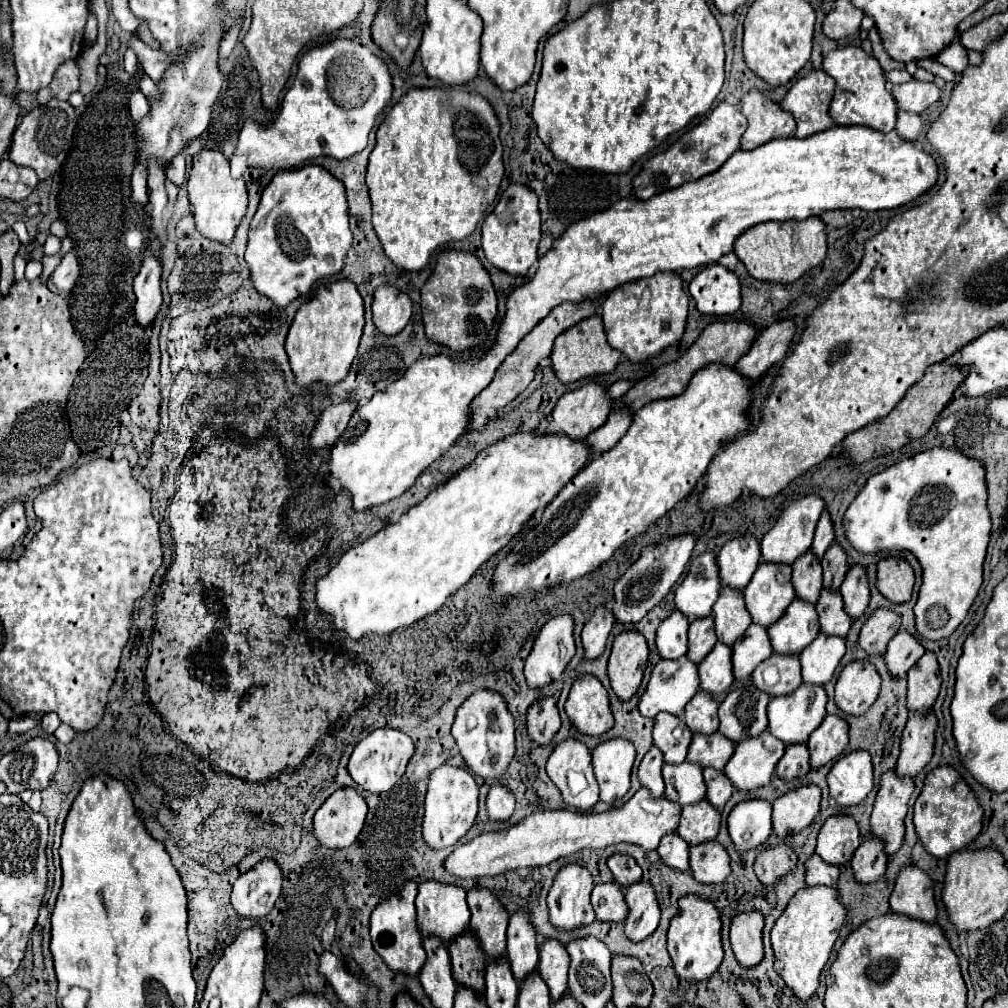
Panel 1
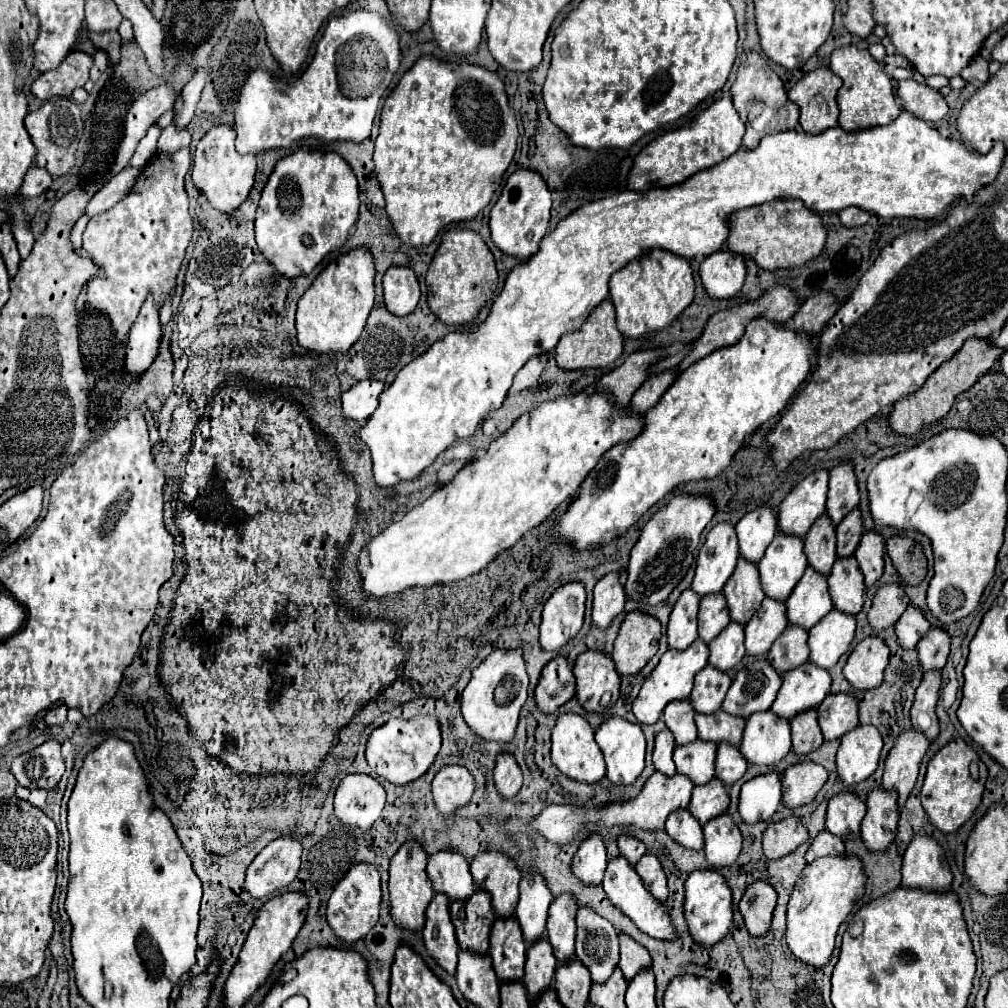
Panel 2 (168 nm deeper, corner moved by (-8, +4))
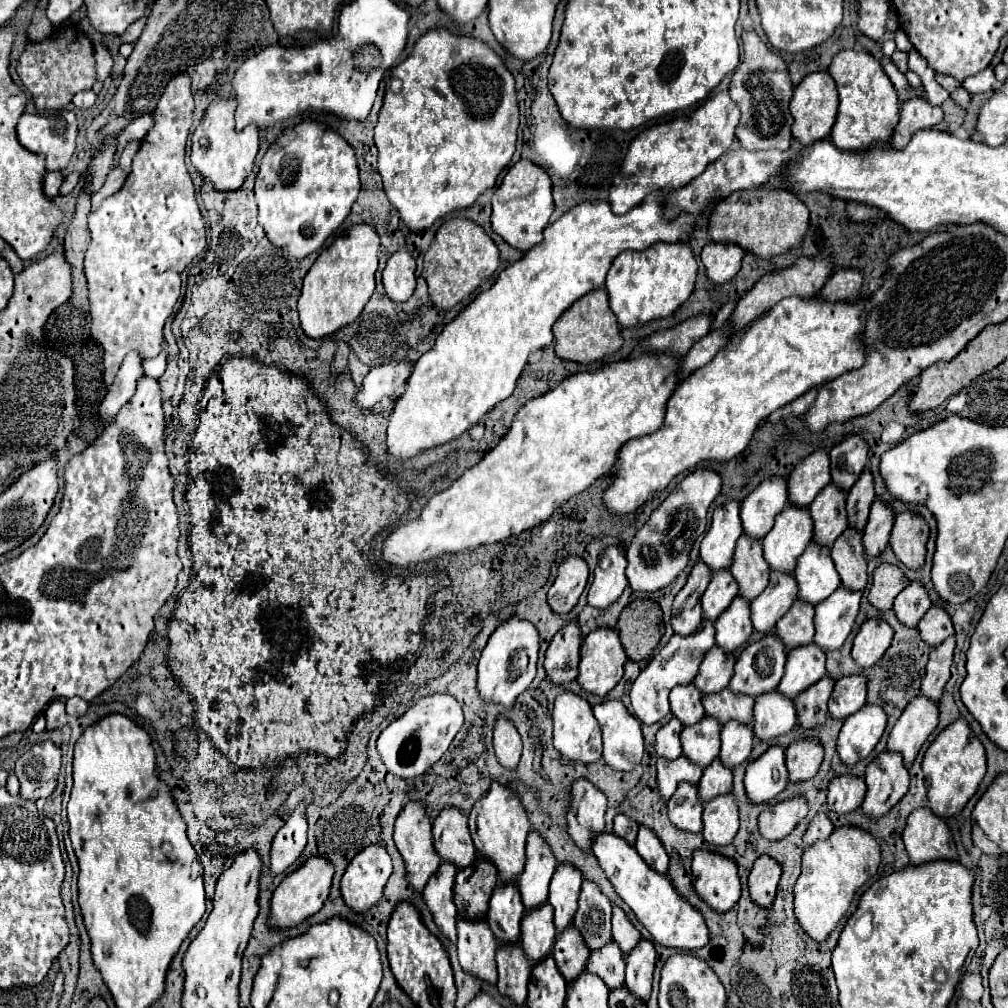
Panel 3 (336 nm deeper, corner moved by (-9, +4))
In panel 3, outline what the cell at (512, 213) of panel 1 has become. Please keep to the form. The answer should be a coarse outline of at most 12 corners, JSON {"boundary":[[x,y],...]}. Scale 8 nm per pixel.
{"boundary":[[518,160],[492,196],[492,230],[528,252],[554,210],[548,172]]}

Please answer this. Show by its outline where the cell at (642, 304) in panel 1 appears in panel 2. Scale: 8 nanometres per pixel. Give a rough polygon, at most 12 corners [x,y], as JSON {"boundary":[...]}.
{"boundary":[[651,250],[609,280],[625,338],[693,302],[689,260]]}

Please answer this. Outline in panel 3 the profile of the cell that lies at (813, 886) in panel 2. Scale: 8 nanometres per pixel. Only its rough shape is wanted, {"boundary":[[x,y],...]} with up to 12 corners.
{"boundary":[[840,826],[802,854],[794,912],[826,940],[876,874],[878,840]]}

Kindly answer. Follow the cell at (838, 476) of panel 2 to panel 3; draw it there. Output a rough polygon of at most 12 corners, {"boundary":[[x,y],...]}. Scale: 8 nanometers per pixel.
{"boundary":[[862,436],[830,450],[832,480],[850,490],[868,464]]}

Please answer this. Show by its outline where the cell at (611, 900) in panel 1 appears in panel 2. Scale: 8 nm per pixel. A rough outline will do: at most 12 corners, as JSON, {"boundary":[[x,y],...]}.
{"boundary":[[609,860],[603,890],[645,934],[675,936],[667,908],[635,868]]}

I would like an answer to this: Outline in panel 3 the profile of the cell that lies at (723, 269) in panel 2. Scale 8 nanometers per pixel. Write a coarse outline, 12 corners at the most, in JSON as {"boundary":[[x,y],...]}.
{"boundary":[[710,242],[702,262],[712,282],[736,276],[744,250],[736,244]]}

